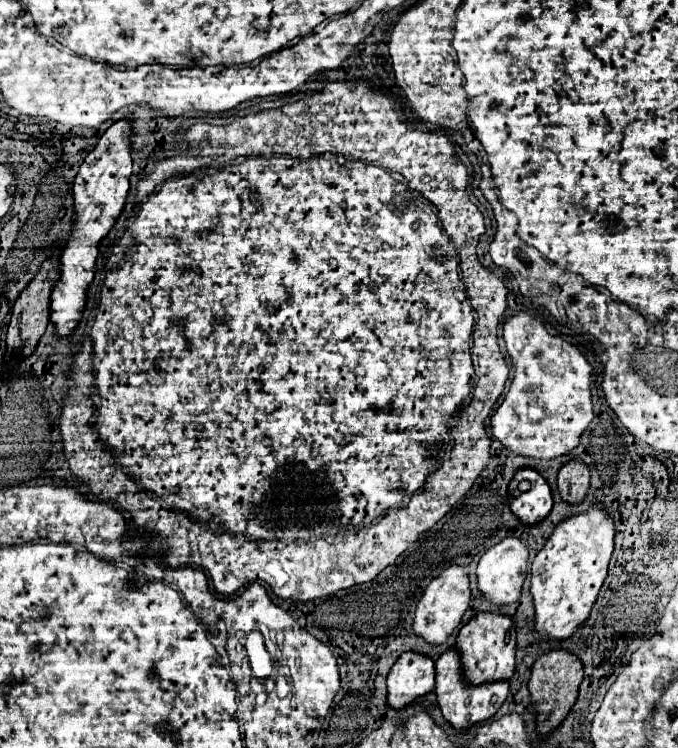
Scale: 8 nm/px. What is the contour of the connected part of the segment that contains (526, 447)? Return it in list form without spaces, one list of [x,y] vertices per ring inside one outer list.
[[[517,312],[503,324],[503,338],[513,364],[513,382],[505,394],[501,406],[491,416],[491,432],[509,452],[519,456],[531,456],[539,460],[551,460],[573,452],[579,446],[583,432],[593,420],[591,404],[591,372],[593,368],[585,356],[569,342],[559,336],[551,336],[543,322],[529,312]]]

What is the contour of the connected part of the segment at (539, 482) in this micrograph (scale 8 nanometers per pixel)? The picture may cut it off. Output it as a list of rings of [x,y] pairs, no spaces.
[[[531,468],[519,470],[509,484],[509,506],[525,526],[543,522],[553,508],[549,484],[539,472]]]

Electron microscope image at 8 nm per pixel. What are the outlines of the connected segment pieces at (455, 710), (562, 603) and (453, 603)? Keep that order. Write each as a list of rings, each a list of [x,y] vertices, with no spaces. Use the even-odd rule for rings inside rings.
[[[447,650],[441,654],[441,658],[435,662],[435,694],[437,694],[437,704],[443,712],[443,718],[457,730],[465,732],[469,726],[479,724],[489,720],[491,716],[497,714],[501,704],[507,698],[509,692],[509,682],[493,682],[493,684],[481,684],[481,686],[467,686],[461,676],[461,662],[457,650]]]
[[[597,506],[557,524],[531,566],[531,596],[535,606],[535,632],[539,638],[563,642],[589,618],[597,594],[607,578],[607,564],[613,554],[613,536],[613,520]]]
[[[457,564],[449,566],[423,592],[423,596],[417,604],[417,610],[415,610],[413,632],[433,646],[445,644],[447,638],[453,634],[453,630],[461,624],[461,618],[463,618],[465,610],[469,608],[469,600],[471,600],[471,590],[469,590],[469,576],[467,576],[465,568],[457,566]]]

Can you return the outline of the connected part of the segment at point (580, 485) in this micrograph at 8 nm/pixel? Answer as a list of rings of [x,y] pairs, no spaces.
[[[567,462],[559,470],[559,494],[563,502],[579,504],[589,492],[589,468],[581,462]]]

